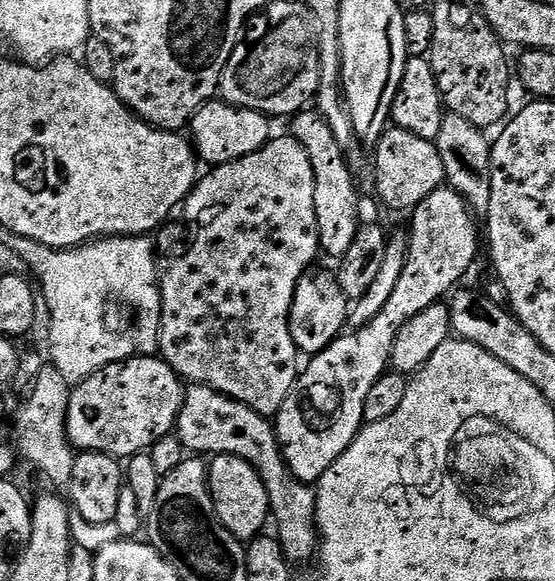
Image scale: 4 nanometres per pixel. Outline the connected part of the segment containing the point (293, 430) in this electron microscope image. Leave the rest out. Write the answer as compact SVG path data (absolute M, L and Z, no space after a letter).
M442 185L435 193L428 195L418 207L413 208L411 218L413 228L408 228L407 231L409 255L405 258L403 277L399 277L399 285L395 285L395 293L391 293L391 298L387 305L383 305L379 317L375 317L367 325L338 335L335 342L327 345L327 349L312 356L308 360L309 364L298 374L293 392L277 411L277 440L291 473L299 481L316 484L323 473L327 473L327 469L331 469L331 465L335 465L335 461L343 457L365 423L363 405L367 405L367 393L371 393L375 381L379 381L379 377L390 370L395 337L399 337L399 329L403 329L403 325L407 325L411 317L423 313L423 309L442 302L460 284L457 282L472 269L473 262L477 259L478 220L469 210L465 198L452 187Z

